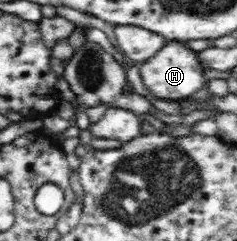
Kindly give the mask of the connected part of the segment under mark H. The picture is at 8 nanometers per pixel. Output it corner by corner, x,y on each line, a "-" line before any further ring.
168,40
152,57
139,64
139,73
145,86
154,95
166,100
188,97
208,87
208,68
202,53
194,50
190,42

